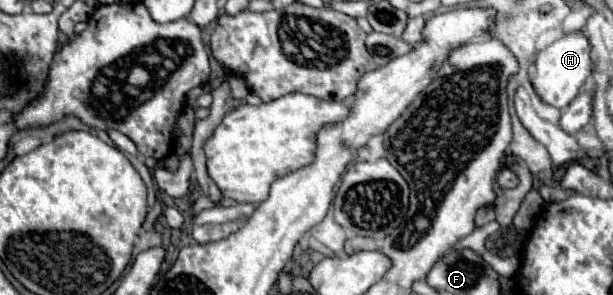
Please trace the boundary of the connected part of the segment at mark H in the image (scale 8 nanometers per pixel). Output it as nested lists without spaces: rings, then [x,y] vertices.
[[[567,33],[561,39],[557,39],[555,43],[551,43],[549,47],[545,47],[543,51],[539,51],[535,57],[535,65],[537,65],[537,73],[531,79],[535,93],[547,105],[563,109],[577,97],[581,85],[591,75],[591,67],[593,67],[591,45],[589,45],[587,37],[583,37],[579,33]]]

